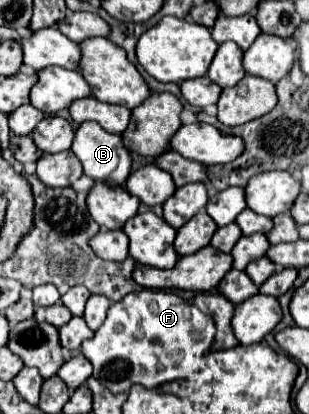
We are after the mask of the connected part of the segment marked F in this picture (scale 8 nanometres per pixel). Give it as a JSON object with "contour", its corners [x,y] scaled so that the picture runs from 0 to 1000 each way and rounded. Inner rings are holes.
{"contour":[[[460,698],[408,713],[350,746],[350,766],[298,819],[265,829],[265,857],[298,877],[298,911],[317,915],[362,949],[414,949],[434,930],[498,940],[524,925],[595,915],[608,901],[647,896],[654,867],[680,853],[693,829],[693,775],[660,761],[628,732],[602,732],[589,717],[550,703]]]}

